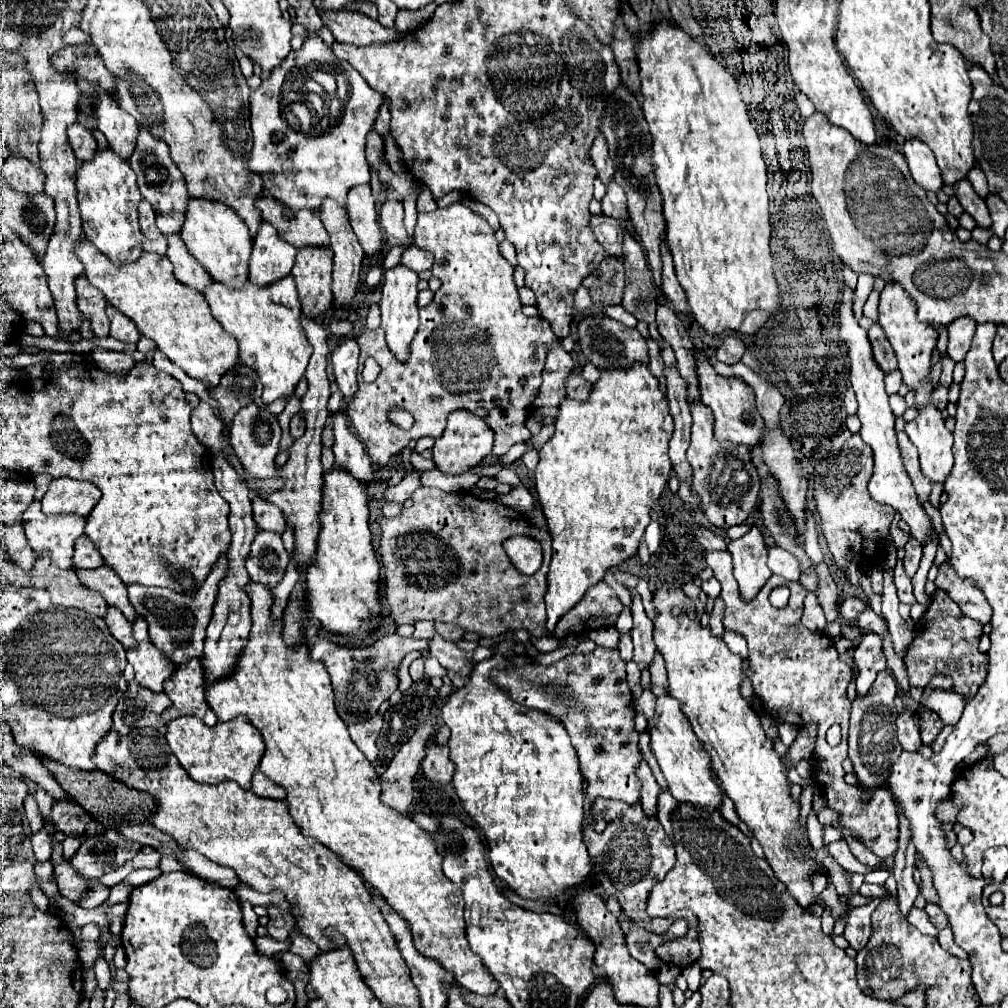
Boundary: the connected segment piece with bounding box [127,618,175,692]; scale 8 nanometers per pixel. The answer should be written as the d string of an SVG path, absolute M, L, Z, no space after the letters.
M143 618L133 624L133 634L139 644L133 652L127 652L127 660L135 668L135 682L153 692L163 692L163 684L175 674L169 658L161 650L153 648Z

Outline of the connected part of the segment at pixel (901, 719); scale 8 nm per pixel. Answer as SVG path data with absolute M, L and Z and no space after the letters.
M901 710L897 714L897 738L903 750L915 752L921 746L921 736L919 736L919 726L915 722L915 716L909 710Z

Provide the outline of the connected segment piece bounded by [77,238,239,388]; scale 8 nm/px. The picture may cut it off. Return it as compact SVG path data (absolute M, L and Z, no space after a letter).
M81 238L77 256L81 256L85 264L87 280L103 292L107 302L131 318L139 332L145 338L151 338L157 348L185 374L215 388L219 386L221 376L237 366L237 340L227 334L221 324L217 324L217 320L213 320L209 304L203 296L197 296L197 292L175 280L167 258L145 252L137 264L125 264L123 268L117 268L109 264L109 260L105 260L105 256L101 256L101 252L97 252L97 248L93 248L93 244L89 244L85 238Z

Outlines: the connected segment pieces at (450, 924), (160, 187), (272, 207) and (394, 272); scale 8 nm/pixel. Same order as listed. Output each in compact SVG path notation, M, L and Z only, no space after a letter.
M249 582L249 584L247 584L247 592L249 592L251 602L253 602L253 604L251 604L253 628L251 628L251 634L249 634L249 644L245 646L245 652L241 654L241 660L239 660L239 664L237 664L237 672L233 672L233 676L229 676L229 678L225 678L225 680L219 680L219 682L215 682L215 684L211 684L211 686L205 686L205 698L207 698L209 706L211 706L211 710L217 714L219 722L229 722L229 720L233 720L235 716L243 714L243 716L247 718L247 722L253 724L253 726L261 732L267 750L265 750L265 754L263 754L263 760L261 760L261 764L259 764L259 770L261 770L265 776L269 776L273 782L277 782L279 786L283 786L283 788L287 790L285 802L287 802L287 806L289 806L289 812L291 812L295 824L301 828L301 834L303 834L303 836L309 836L309 838L313 838L315 842L319 842L319 844L323 844L325 848L329 848L335 856L339 856L341 862L345 862L349 868L357 870L369 888L377 890L377 892L385 898L385 902L391 906L391 910L397 912L397 914L409 924L411 934L413 934L413 944L415 944L417 952L421 952L421 954L427 956L427 958L437 960L445 970L453 972L457 984L461 984L463 988L467 988L467 990L471 990L471 992L475 992L475 994L483 994L483 996L495 994L495 992L499 990L497 980L489 974L489 970L487 970L487 966L481 962L481 958L479 958L477 954L471 952L469 942L467 942L467 938L465 938L465 920L463 920L461 890L459 890L451 880L445 880L445 874L441 872L441 860L443 860L443 858L437 854L437 846L435 846L433 836L427 834L409 814L397 812L397 810L393 810L393 808L389 808L389 806L385 806L385 804L381 802L381 798L379 798L379 796L381 796L381 780L379 780L379 774L375 772L375 768L371 766L371 762L363 756L363 752L353 744L353 740L349 738L349 732L347 732L345 722L337 716L337 712L335 712L335 702L333 702L333 688L331 688L331 684L329 684L329 674L325 672L325 666L323 666L323 664L317 664L317 662L313 662L313 660L309 660L309 646L301 646L299 650L291 650L291 648L285 646L283 636L281 636L283 620L279 620L279 622L275 622L275 624L271 626L271 620L273 620L273 616L271 616L273 596L271 596L271 592L269 592L265 586Z
M139 132L137 148L135 148L129 164L137 174L137 186L141 190L141 196L153 206L153 210L157 214L159 232L165 238L171 234L179 234L185 224L185 210L187 210L189 192L185 186L185 176L173 164L171 156L169 156L169 148L165 148L165 142L153 138L149 132Z
M259 198L257 208L263 214L263 220L269 222L281 240L293 244L295 248L303 246L319 246L329 248L329 234L315 212L289 212L289 208L281 208L277 200Z
M397 264L395 268L385 272L385 282L381 286L381 300L379 300L379 306L381 306L381 328L385 332L385 340L387 340L389 350L393 352L393 356L399 362L407 362L411 340L413 340L413 336L415 336L415 332L419 328L417 282L419 282L417 272Z

